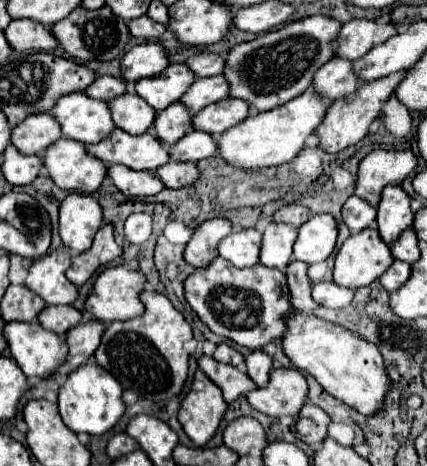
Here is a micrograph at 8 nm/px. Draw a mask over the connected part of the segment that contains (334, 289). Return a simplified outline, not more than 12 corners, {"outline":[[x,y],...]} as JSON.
{"outline":[[335,282],[313,286],[313,298],[327,308],[345,308],[353,290]]}

